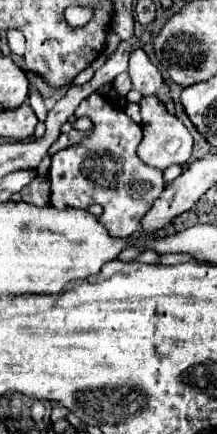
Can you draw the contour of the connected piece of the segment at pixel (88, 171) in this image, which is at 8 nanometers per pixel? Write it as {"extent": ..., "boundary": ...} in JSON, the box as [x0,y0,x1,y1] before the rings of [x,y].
{"extent":[49,92,163,238],"boundary":[[[95,92],[85,98],[75,110],[75,116],[93,118],[93,132],[79,144],[53,154],[53,162],[49,168],[51,206],[63,210],[101,204],[103,214],[99,216],[99,220],[109,230],[109,234],[127,238],[137,232],[141,218],[149,212],[151,204],[163,192],[163,172],[147,168],[147,164],[143,164],[143,160],[139,160],[137,156],[137,146],[143,138],[141,126],[123,112],[115,116],[115,108],[101,94]]]}

